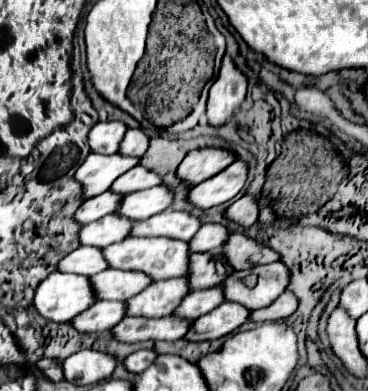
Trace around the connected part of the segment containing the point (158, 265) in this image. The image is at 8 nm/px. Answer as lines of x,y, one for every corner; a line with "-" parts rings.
128,237
120,243
112,243
102,249
102,257
110,269
140,271
152,281
164,281
172,277
182,277
188,271
188,243
176,243
176,239
148,239
148,237

